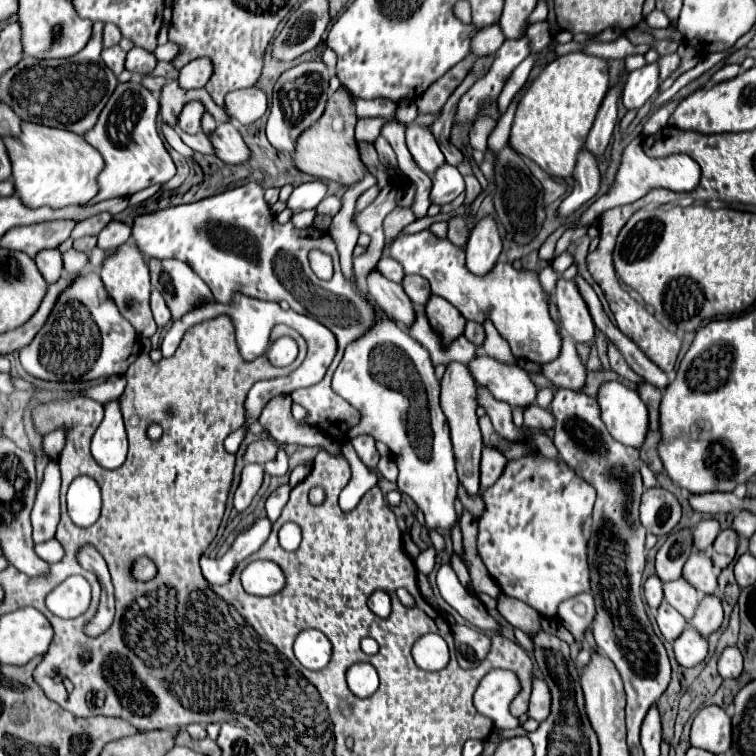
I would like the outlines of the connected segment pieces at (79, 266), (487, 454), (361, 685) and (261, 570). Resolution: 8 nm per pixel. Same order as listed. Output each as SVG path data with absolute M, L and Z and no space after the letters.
M68 250L66 254L62 254L64 258L64 272L66 274L78 274L80 270L84 270L88 266L88 254L84 252L78 252L78 250Z
M494 448L482 450L482 464L480 464L480 490L488 490L488 486L494 486L496 478L500 478L500 472L504 472L504 464L508 460Z
M360 662L346 672L346 681L352 694L358 698L370 698L378 688L378 674L369 663Z
M256 560L246 566L242 572L242 586L246 592L258 594L258 596L270 596L282 590L286 578L280 566L272 560Z

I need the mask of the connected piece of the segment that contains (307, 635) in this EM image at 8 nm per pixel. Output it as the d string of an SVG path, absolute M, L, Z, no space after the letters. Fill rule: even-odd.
M302 631L293 645L300 664L308 670L324 670L330 662L330 640L322 632Z

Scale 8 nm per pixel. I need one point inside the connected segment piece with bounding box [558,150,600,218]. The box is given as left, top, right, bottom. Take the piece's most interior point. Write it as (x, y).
(586, 176)

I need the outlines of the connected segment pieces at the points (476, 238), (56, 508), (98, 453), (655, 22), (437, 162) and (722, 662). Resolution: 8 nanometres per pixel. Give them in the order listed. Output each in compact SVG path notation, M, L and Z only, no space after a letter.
M492 218L478 220L476 228L470 232L470 240L466 246L468 270L476 276L490 274L498 262L500 250L502 250L502 238L498 234L496 222Z
M56 460L46 466L32 510L33 541L40 544L54 538L60 522L60 470Z
M120 398L106 402L104 410L106 416L92 438L92 456L104 468L118 468L126 460L126 452L128 452Z
M654 10L654 12L646 18L646 22L648 22L652 28L668 28L668 26L670 26L668 16L666 16L664 12L660 12L660 10Z
M410 124L406 128L406 146L418 164L418 168L426 174L434 174L444 164L444 154L440 152L434 136L428 132L428 128Z
M736 646L724 648L722 656L718 658L718 672L722 678L738 678L742 672L742 654Z

